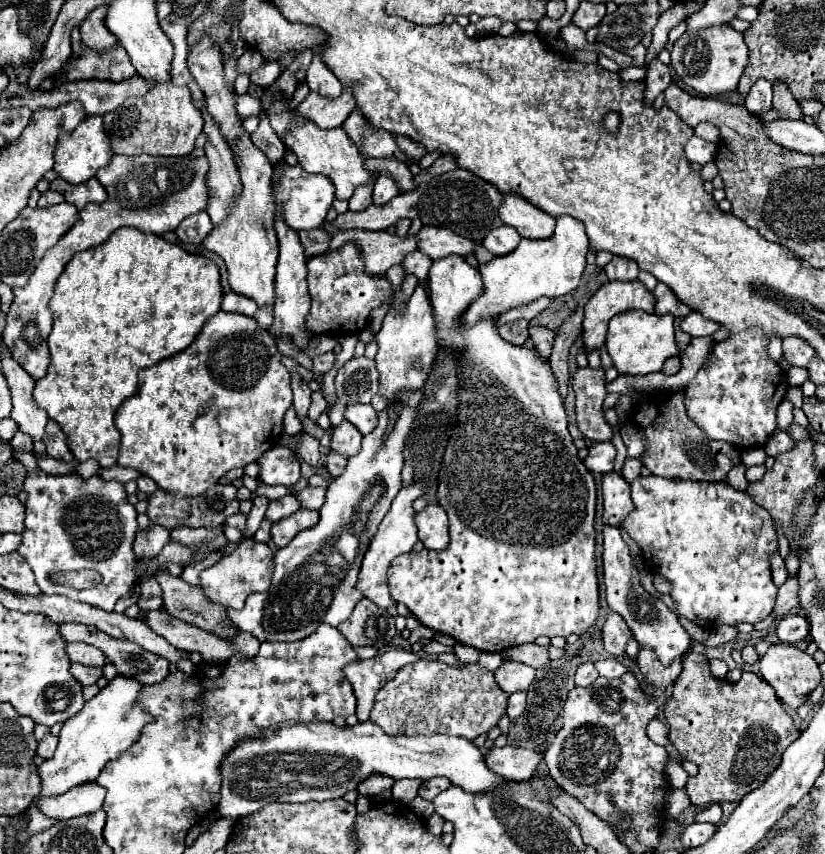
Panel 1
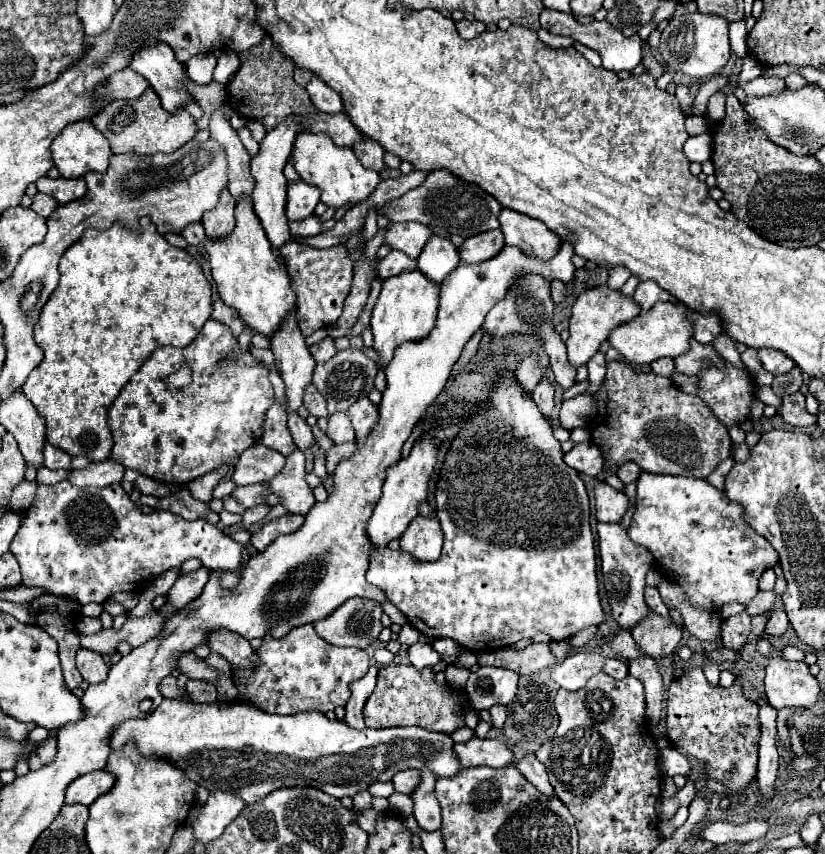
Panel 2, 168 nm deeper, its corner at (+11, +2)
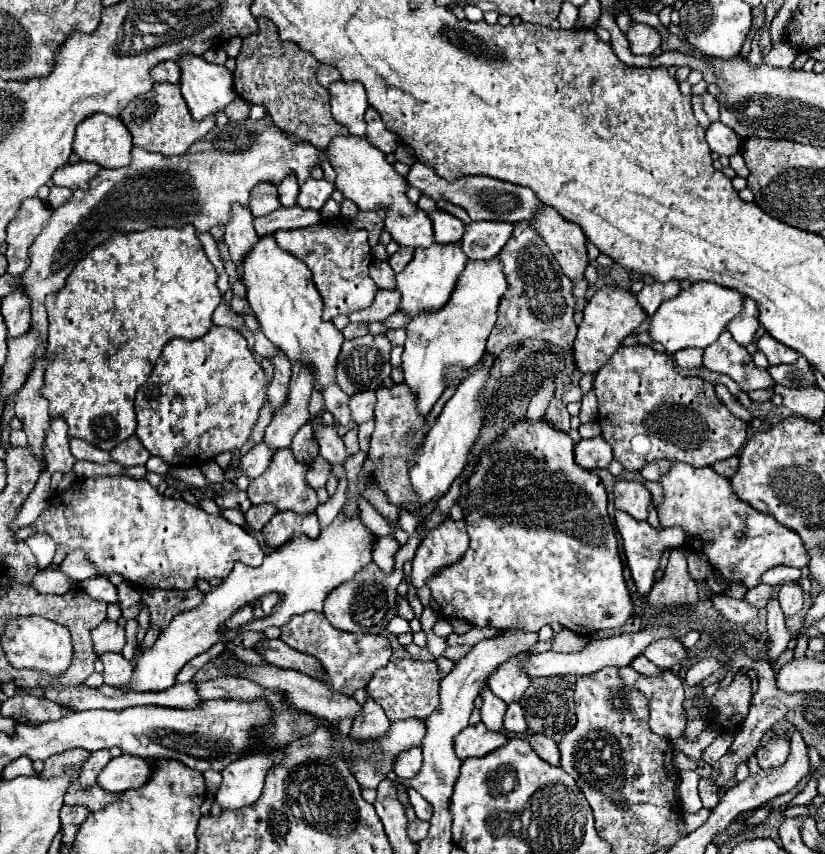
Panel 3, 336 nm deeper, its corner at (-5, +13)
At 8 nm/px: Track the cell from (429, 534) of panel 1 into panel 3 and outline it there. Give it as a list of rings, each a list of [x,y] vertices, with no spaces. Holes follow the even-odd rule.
[[[444,519],[436,529],[426,531],[412,561],[412,585],[422,587],[436,571],[456,563],[468,549],[468,533],[462,521]]]

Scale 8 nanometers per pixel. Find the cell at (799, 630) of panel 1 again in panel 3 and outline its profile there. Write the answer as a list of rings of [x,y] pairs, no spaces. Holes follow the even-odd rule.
[[[796,583],[782,585],[780,593],[778,593],[778,601],[780,601],[780,607],[786,617],[796,615],[804,605],[804,595],[802,595],[800,585],[796,585]]]

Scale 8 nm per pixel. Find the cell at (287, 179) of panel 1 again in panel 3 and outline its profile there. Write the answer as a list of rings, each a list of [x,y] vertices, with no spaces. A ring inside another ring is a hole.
[[[308,177],[300,185],[298,205],[302,209],[322,209],[324,203],[330,199],[332,191],[334,191],[334,185],[328,179],[312,179],[312,177]]]

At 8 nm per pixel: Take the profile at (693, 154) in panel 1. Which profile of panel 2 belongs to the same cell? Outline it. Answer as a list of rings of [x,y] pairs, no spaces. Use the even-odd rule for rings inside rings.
[[[704,132],[704,134],[698,134],[698,136],[692,136],[686,140],[684,144],[684,154],[688,156],[690,162],[706,162],[712,158],[712,134],[710,132]]]

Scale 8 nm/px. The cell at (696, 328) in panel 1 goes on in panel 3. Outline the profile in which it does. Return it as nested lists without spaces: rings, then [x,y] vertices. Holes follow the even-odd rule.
[[[744,299],[742,301],[742,311],[740,315],[736,315],[730,323],[728,323],[728,331],[732,333],[732,337],[740,343],[740,345],[748,345],[752,343],[754,339],[754,333],[756,329],[760,327],[758,323],[758,309],[756,309],[756,303],[752,299]]]

